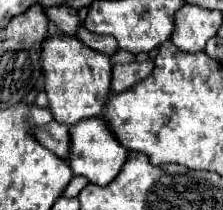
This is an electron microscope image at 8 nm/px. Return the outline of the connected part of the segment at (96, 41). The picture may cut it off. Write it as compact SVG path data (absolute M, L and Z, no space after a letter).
M84 26L76 32L76 36L78 36L86 46L90 46L92 50L104 52L104 54L108 54L108 56L112 56L112 54L118 52L118 42L116 42L116 38L112 38L112 36L92 34L92 32L88 32Z

